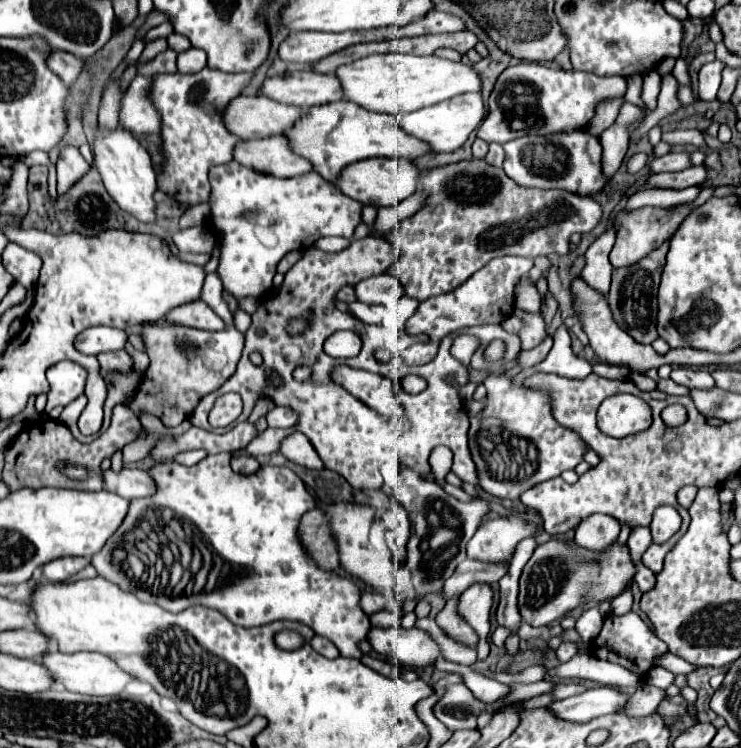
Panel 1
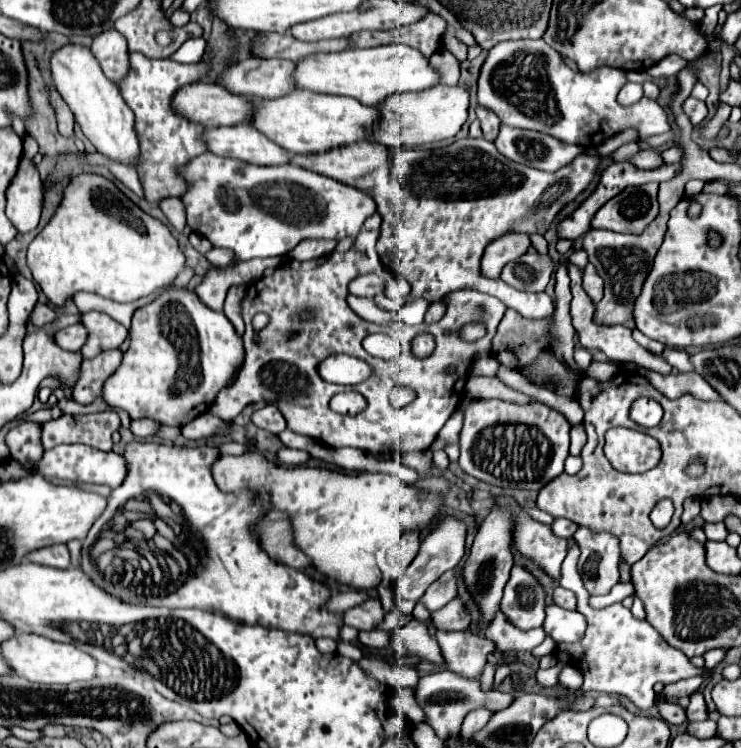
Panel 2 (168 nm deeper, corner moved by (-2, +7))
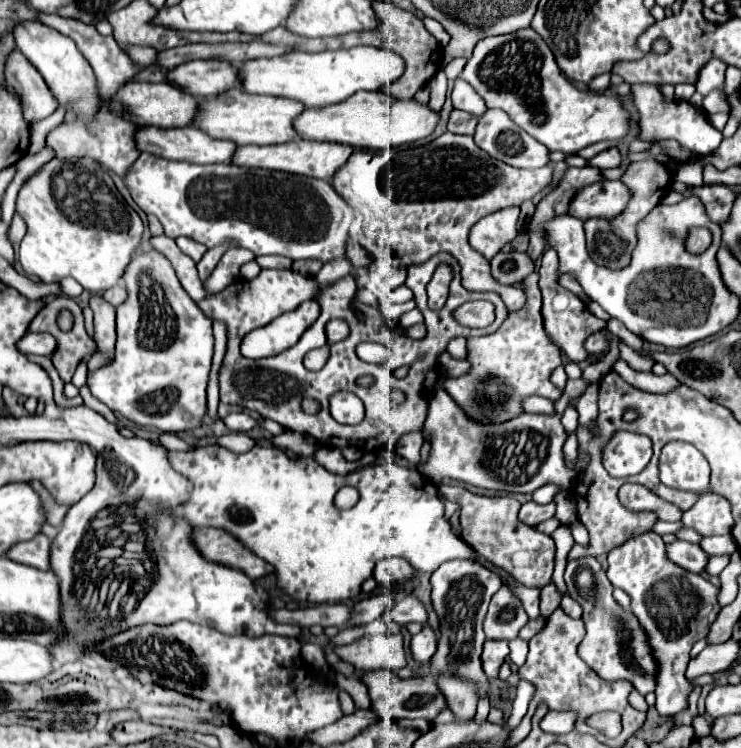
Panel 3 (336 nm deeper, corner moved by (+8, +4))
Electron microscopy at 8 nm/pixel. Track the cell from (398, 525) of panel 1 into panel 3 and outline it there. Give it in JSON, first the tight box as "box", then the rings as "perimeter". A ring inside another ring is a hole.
{"box":[373,558,413,588],"perimeter":[[[383,558],[381,562],[377,562],[373,578],[383,586],[393,588],[411,578],[411,574],[413,568],[409,566],[409,562],[405,562],[405,558]]]}

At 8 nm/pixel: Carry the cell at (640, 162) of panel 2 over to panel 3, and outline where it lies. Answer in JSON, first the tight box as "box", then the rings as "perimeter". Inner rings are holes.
{"box":[589,148,623,168],"perimeter":[[[609,148],[609,150],[601,152],[601,154],[597,154],[595,158],[591,158],[589,162],[591,162],[591,166],[597,166],[597,168],[619,168],[621,160],[623,158],[621,158],[619,150],[617,148]]]}

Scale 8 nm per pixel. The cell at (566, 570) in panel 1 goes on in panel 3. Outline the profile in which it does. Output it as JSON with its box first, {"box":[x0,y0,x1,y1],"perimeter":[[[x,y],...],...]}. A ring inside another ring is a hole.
{"box":[485,586,529,640],"perimeter":[[[501,586],[489,604],[485,636],[491,640],[515,640],[527,620],[529,618],[521,606],[521,600],[513,598],[513,590],[509,590],[509,586]]]}

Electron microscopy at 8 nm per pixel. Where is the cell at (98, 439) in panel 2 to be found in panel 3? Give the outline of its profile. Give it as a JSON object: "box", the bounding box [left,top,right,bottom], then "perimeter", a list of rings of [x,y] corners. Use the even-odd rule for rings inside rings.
{"box":[29,356,83,408],"perimeter":[[[29,356],[29,360],[39,362],[39,364],[45,368],[45,372],[47,372],[49,378],[51,378],[53,385],[55,404],[57,404],[59,408],[73,408],[73,406],[81,406],[81,404],[83,404],[81,396],[75,396],[75,398],[71,398],[71,400],[67,400],[67,398],[63,396],[65,383],[61,380],[55,366],[51,364],[51,360],[49,360],[49,358],[45,358],[45,356]]]}

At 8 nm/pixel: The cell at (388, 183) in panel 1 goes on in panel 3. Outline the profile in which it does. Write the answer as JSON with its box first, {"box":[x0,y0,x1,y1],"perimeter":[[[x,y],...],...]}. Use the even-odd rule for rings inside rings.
{"box":[233,140,353,180],"perimeter":[[[295,140],[289,144],[277,144],[277,146],[239,146],[233,164],[247,166],[247,168],[267,168],[267,170],[281,170],[311,178],[323,178],[331,180],[341,166],[349,160],[353,154],[353,148],[347,144],[331,144],[331,142],[313,142],[313,140]]]}

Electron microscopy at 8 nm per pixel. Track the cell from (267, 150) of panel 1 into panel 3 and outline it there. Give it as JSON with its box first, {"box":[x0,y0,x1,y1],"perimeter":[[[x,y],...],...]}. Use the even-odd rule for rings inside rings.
{"box":[137,126,237,164],"perimeter":[[[145,126],[143,130],[137,132],[137,148],[143,152],[157,154],[167,160],[187,160],[195,164],[231,164],[233,154],[237,152],[237,144],[231,140],[221,140],[221,138],[211,138],[207,132],[195,128],[195,126],[185,126],[185,128],[155,128],[155,126]]]}

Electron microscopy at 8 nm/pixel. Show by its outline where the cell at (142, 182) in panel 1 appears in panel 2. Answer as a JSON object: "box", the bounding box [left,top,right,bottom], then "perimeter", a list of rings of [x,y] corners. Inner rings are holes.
{"box":[49,43,139,165],"perimeter":[[[67,43],[53,51],[49,59],[51,77],[59,91],[59,95],[65,99],[69,109],[75,115],[75,121],[79,123],[83,135],[95,145],[95,149],[115,161],[135,165],[139,155],[139,141],[135,135],[135,117],[133,111],[123,101],[117,85],[105,77],[99,61],[93,57],[91,49]]]}

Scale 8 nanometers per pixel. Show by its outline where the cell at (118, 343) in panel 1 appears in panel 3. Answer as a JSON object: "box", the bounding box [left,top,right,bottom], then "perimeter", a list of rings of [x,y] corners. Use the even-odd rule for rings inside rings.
{"box":[17,332,55,356],"perimeter":[[[27,332],[19,342],[17,342],[19,352],[23,354],[39,354],[39,356],[51,356],[55,352],[55,338],[51,334],[37,334],[37,332]]]}

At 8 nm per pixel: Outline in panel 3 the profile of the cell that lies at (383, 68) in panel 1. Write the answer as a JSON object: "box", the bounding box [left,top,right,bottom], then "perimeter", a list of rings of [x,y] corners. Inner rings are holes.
{"box":[241,46,405,108],"perimeter":[[[353,46],[347,50],[317,54],[297,50],[283,56],[257,58],[241,64],[245,92],[293,98],[309,108],[321,108],[335,102],[343,102],[359,90],[383,90],[389,82],[401,78],[403,72],[405,64],[401,56],[375,46]]]}

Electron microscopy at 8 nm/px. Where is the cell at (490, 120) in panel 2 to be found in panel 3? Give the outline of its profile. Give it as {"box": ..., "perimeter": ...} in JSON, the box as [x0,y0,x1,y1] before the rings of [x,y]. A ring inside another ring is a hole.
{"box":[453,80,487,114],"perimeter":[[[455,80],[455,88],[453,88],[453,108],[455,110],[465,110],[469,114],[483,114],[487,110],[483,98],[471,88],[471,86],[465,86],[463,80]]]}

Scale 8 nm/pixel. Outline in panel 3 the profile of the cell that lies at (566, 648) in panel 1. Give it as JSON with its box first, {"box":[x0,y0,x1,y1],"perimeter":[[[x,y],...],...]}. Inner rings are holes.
{"box":[507,682,535,726],"perimeter":[[[519,682],[517,686],[517,694],[515,694],[515,700],[513,700],[513,712],[511,712],[511,718],[507,720],[509,726],[517,726],[521,722],[521,718],[525,716],[527,712],[527,706],[529,702],[533,700],[533,694],[535,694],[535,688],[531,682]]]}

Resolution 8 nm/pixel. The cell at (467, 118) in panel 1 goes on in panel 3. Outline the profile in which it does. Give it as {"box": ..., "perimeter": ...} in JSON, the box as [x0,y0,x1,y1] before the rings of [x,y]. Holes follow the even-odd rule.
{"box":[295,92,441,150],"perimeter":[[[361,92],[333,106],[305,110],[297,118],[295,128],[299,130],[303,140],[325,140],[325,142],[349,144],[353,148],[385,150],[389,146],[401,146],[431,136],[439,126],[439,122],[441,122],[439,112],[429,108],[429,104],[417,102],[413,98],[397,100],[385,92]]]}

